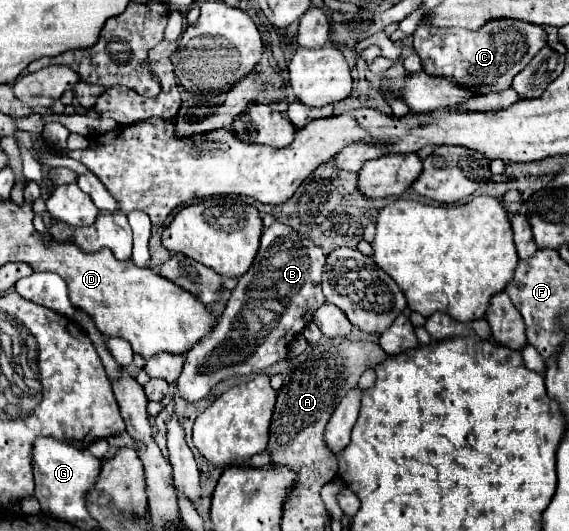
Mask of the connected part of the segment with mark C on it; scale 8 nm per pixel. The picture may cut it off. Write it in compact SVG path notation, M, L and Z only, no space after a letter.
M422 20L418 30L414 32L414 52L422 58L424 70L432 76L442 76L446 80L462 84L462 88L470 88L474 94L488 94L488 92L502 92L510 88L512 78L546 46L546 32L542 26L534 26L520 20L492 20L478 32L458 30L458 28L434 28Z

